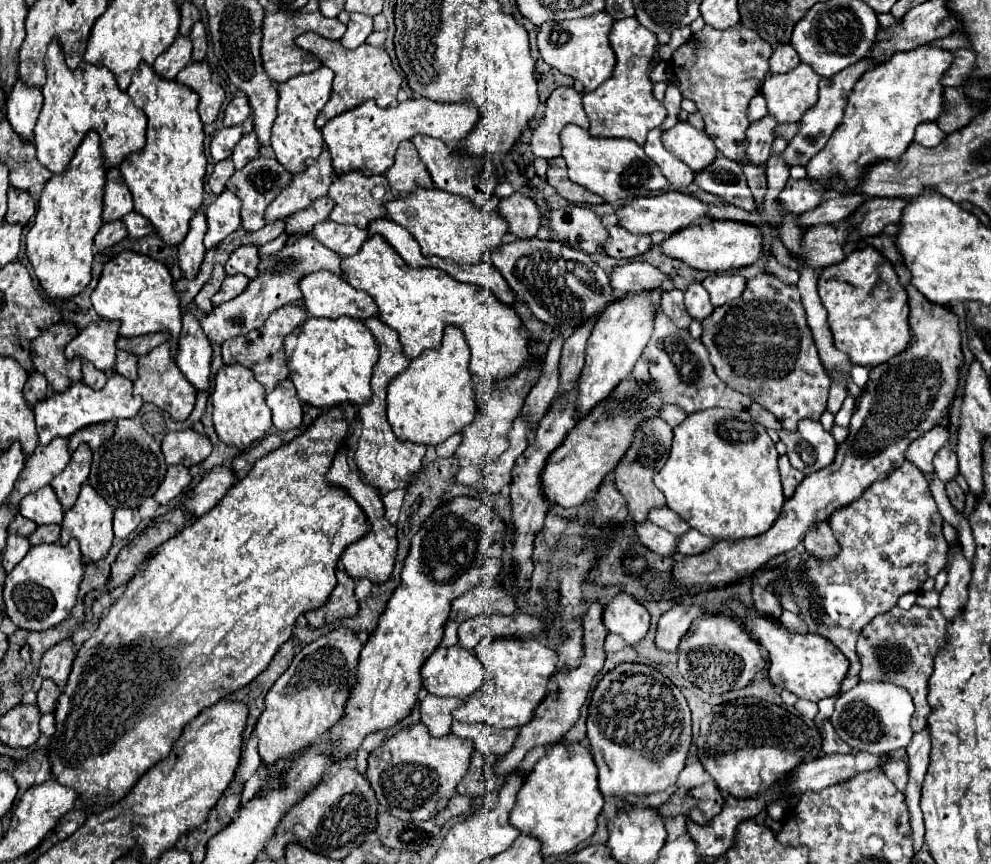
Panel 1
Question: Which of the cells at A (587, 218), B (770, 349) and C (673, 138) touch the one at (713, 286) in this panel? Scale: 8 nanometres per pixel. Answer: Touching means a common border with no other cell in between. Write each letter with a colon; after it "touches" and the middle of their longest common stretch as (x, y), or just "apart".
A: apart
B: touches (735, 298)
C: apart

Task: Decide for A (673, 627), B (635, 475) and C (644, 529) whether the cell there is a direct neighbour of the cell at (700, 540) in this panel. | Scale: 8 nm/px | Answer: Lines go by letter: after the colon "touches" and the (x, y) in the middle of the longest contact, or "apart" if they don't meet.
A: apart
B: apart
C: touches (676, 547)

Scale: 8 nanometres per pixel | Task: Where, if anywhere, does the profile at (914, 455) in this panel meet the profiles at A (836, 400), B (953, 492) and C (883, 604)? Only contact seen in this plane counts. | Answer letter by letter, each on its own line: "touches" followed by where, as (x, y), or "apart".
A: apart
B: apart
C: touches (916, 466)

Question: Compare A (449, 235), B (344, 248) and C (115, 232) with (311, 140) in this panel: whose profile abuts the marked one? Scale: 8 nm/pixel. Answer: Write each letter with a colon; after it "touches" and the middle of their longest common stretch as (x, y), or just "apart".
A: apart
B: apart
C: apart

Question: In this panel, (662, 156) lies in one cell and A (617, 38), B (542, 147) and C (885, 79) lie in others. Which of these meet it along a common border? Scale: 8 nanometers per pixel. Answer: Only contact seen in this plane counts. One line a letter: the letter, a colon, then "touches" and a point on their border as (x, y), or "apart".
A: touches (647, 134)
B: apart
C: apart

